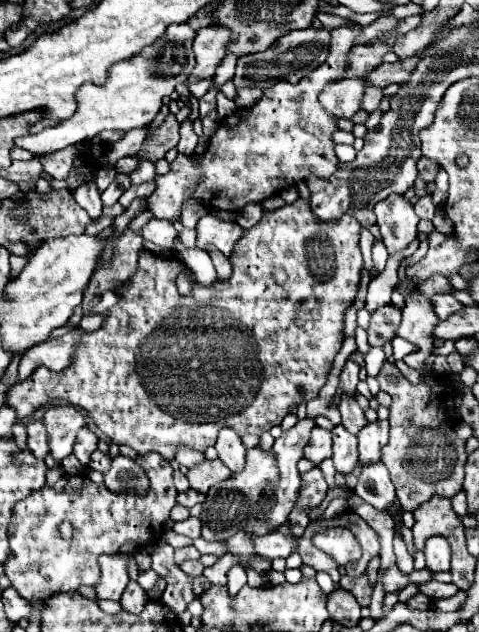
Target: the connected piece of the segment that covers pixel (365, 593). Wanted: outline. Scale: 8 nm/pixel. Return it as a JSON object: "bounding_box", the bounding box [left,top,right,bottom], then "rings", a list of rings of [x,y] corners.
{"bounding_box":[339,575,373,607],"rings":[[[361,575],[361,577],[357,577],[357,579],[341,577],[339,587],[341,587],[341,589],[347,589],[349,593],[353,593],[353,597],[359,601],[361,607],[369,607],[369,599],[371,599],[371,591],[373,591],[373,587],[369,585],[367,575]]]}

